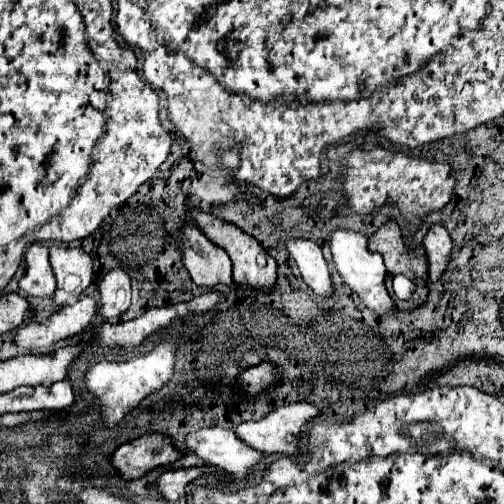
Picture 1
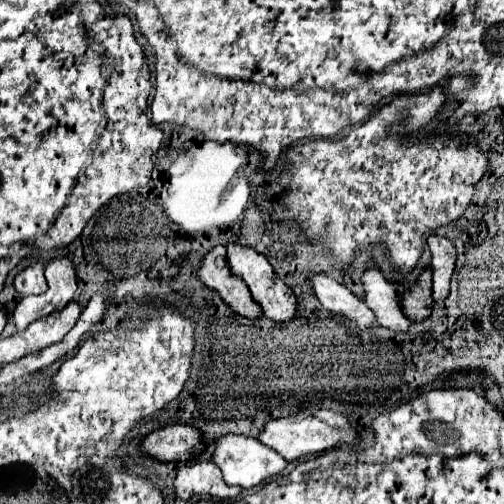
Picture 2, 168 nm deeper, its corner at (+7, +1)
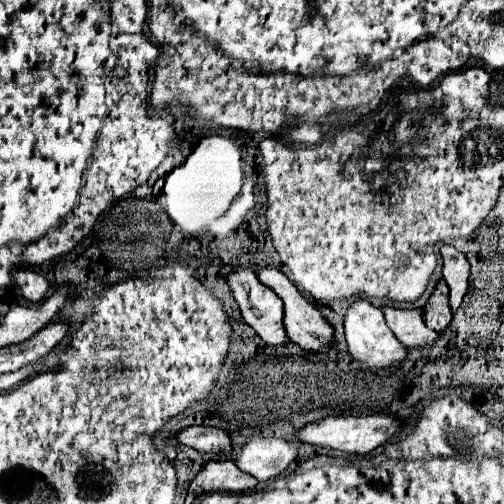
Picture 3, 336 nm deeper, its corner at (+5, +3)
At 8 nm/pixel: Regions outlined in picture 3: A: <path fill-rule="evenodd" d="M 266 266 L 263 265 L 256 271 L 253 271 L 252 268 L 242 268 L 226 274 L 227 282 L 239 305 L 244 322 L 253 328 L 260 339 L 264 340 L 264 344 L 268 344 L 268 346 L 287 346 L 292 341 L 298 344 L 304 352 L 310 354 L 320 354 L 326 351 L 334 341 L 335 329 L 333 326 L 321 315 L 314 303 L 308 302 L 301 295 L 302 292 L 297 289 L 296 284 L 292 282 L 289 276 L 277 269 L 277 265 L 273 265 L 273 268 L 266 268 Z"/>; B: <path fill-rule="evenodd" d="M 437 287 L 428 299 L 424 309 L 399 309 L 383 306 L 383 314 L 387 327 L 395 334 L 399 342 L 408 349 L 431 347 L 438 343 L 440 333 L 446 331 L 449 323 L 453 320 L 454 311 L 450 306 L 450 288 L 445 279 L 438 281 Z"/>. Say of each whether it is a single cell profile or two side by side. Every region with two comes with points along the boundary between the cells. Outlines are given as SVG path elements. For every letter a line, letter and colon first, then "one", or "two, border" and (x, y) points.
A: two, border (256, 271), (256, 276), (283, 302), (283, 327), (290, 340)
B: two, border (424, 309), (422, 315), (424, 322), (434, 331), (440, 332)

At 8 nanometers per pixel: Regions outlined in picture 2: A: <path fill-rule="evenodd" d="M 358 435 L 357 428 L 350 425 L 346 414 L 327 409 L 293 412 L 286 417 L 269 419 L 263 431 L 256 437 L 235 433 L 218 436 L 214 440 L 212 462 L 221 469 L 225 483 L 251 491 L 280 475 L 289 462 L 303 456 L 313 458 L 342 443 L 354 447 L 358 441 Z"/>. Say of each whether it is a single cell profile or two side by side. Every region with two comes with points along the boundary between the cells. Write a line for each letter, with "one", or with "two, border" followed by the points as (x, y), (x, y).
A: two, border (256, 436), (268, 447), (274, 449), (287, 463)

